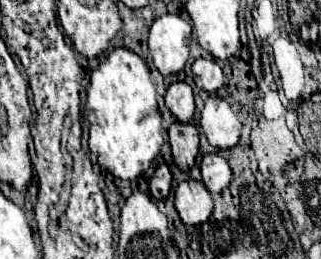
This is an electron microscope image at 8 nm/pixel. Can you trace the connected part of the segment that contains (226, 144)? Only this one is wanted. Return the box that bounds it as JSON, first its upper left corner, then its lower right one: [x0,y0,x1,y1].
[201,95,241,149]

